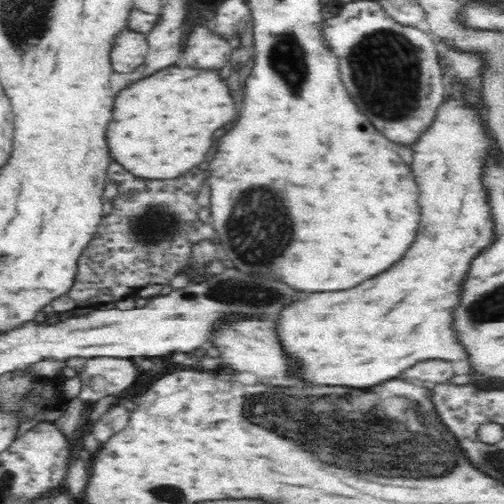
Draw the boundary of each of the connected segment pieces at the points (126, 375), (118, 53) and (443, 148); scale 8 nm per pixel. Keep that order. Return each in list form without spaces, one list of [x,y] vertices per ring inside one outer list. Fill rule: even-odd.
[[[86,359],[78,378],[81,391],[76,397],[84,404],[96,404],[106,396],[128,390],[136,380],[136,366],[131,359]]]
[[[124,31],[116,38],[111,52],[112,67],[116,72],[132,72],[141,66],[149,54],[147,36],[135,31]]]
[[[449,87],[449,101],[440,108],[431,127],[415,142],[412,172],[416,172],[420,194],[424,194],[420,196],[422,222],[418,238],[404,260],[348,292],[310,294],[278,312],[274,330],[284,354],[292,360],[290,364],[294,364],[294,378],[298,382],[308,386],[372,388],[400,376],[420,360],[464,358],[464,350],[452,340],[452,308],[456,308],[456,292],[460,290],[460,280],[464,280],[464,268],[468,268],[468,260],[492,240],[492,228],[488,228],[488,204],[484,204],[484,192],[480,192],[484,135],[472,114],[452,102],[454,88]]]

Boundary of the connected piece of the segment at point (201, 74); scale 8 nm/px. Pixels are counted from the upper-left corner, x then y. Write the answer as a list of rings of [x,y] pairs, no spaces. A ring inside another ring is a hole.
[[[172,66],[120,92],[116,116],[108,126],[108,146],[132,174],[168,180],[204,162],[216,132],[234,124],[238,114],[240,106],[220,70]]]

